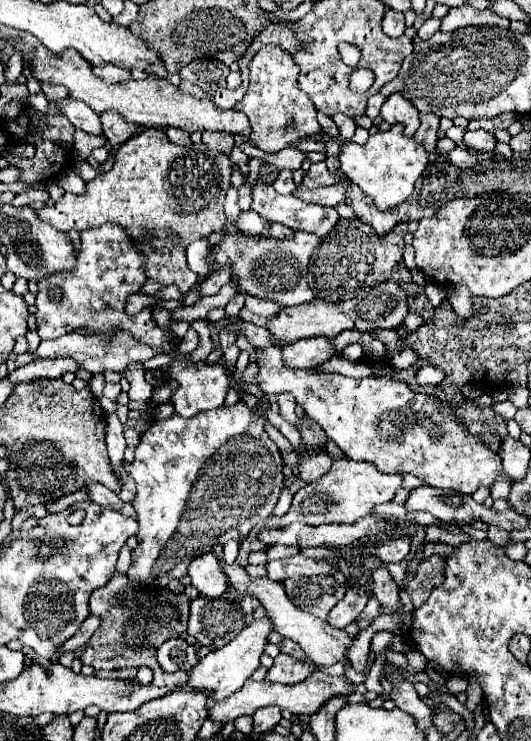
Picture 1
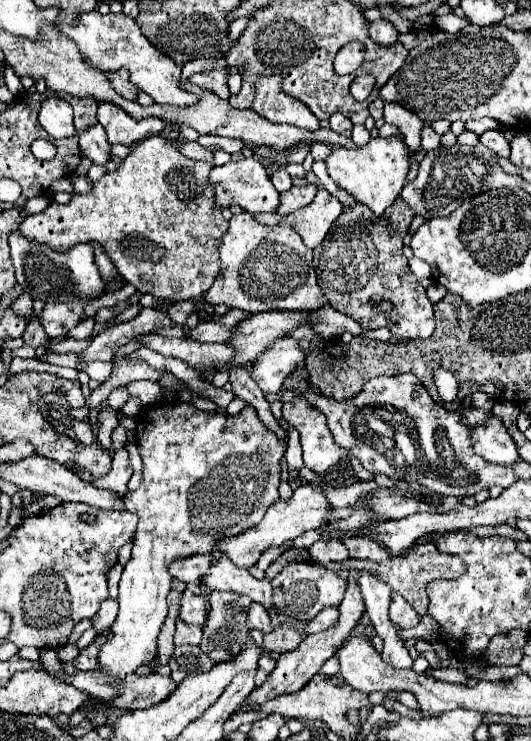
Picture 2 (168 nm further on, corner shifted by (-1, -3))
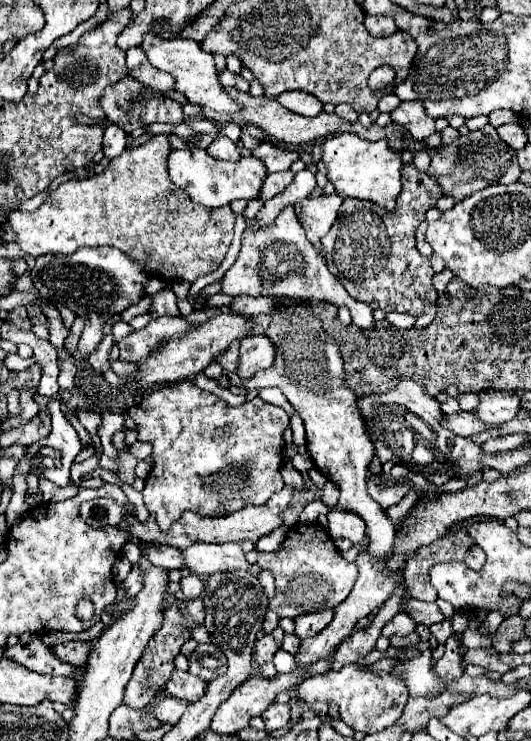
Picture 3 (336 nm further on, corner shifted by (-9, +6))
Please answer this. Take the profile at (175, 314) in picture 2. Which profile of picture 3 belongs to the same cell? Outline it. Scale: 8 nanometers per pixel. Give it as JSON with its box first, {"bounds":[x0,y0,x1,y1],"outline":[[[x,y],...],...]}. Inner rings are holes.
{"bounds":[150,289,180,317],"outline":[[[164,289],[164,291],[160,291],[160,293],[154,295],[154,303],[152,303],[150,315],[154,315],[154,317],[158,317],[158,315],[180,317],[180,311],[178,311],[178,297],[174,295],[172,289]]]}

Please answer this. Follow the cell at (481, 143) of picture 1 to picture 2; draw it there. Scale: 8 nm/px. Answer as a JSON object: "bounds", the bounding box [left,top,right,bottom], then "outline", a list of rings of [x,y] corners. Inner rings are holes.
{"bounds":[480,130,510,158],"outline":[[[486,130],[480,136],[480,142],[484,146],[488,146],[490,150],[494,150],[502,158],[508,158],[510,156],[510,144],[508,144],[508,140],[504,138],[504,134],[500,130]]]}

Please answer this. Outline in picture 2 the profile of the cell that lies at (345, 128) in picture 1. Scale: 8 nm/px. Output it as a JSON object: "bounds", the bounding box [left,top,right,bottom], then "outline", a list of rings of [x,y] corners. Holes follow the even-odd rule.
{"bounds":[330,114,352,136],"outline":[[[332,114],[330,116],[330,128],[338,134],[344,134],[344,136],[352,134],[352,122],[342,114]]]}

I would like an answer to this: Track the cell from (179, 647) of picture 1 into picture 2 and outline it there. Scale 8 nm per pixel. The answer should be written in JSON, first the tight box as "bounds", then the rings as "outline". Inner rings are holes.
{"bounds":[170,646,214,684],"outline":[[[176,646],[170,668],[172,668],[172,680],[180,684],[186,676],[194,676],[200,672],[208,672],[214,666],[214,662],[198,648],[198,646]]]}

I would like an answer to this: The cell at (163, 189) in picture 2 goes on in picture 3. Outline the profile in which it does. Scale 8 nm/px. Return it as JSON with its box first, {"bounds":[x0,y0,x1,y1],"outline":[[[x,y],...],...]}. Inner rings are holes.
{"bounds":[8,135,234,283],"outline":[[[156,135],[152,139],[148,139],[146,143],[142,143],[140,147],[136,149],[126,149],[120,157],[112,159],[108,169],[102,171],[100,175],[92,175],[88,179],[82,179],[82,181],[66,181],[62,183],[56,191],[52,191],[48,195],[48,201],[42,203],[36,211],[32,213],[26,213],[26,211],[12,211],[8,221],[18,237],[18,245],[22,251],[30,253],[32,257],[38,257],[38,255],[44,255],[44,253],[64,253],[64,255],[70,255],[74,253],[78,247],[100,247],[100,245],[110,245],[110,247],[116,247],[120,249],[122,253],[126,253],[130,259],[134,259],[136,263],[140,263],[152,277],[158,277],[158,279],[164,279],[168,283],[172,281],[188,281],[188,283],[194,283],[198,277],[204,277],[208,273],[214,273],[220,263],[224,261],[226,257],[226,251],[232,243],[232,237],[234,237],[234,213],[230,207],[220,207],[220,209],[206,209],[206,207],[200,207],[200,203],[194,203],[188,195],[188,191],[184,191],[182,187],[174,187],[174,183],[168,179],[168,155],[170,155],[172,147],[170,147],[170,141],[168,141],[168,135]]]}

